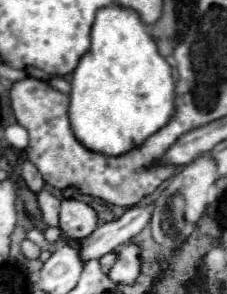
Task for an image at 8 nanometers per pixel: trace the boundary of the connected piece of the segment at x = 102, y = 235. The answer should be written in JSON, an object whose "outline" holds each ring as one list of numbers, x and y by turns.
{"outline":[[156,202,146,206,132,206,120,218,98,226,88,238,78,242,82,260,86,262,90,258,102,258,104,254,114,252,118,246,132,240,150,222,154,206]]}

